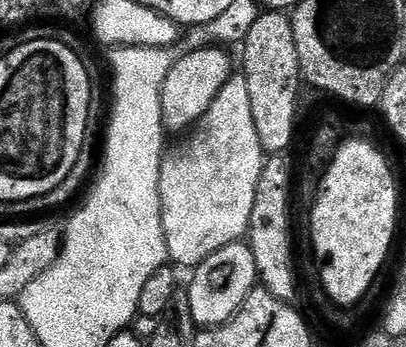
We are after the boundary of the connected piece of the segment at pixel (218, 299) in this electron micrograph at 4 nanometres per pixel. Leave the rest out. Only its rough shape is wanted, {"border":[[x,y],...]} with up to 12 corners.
{"border":[[226,245],[195,267],[195,325],[215,328],[259,279],[251,247]]}

